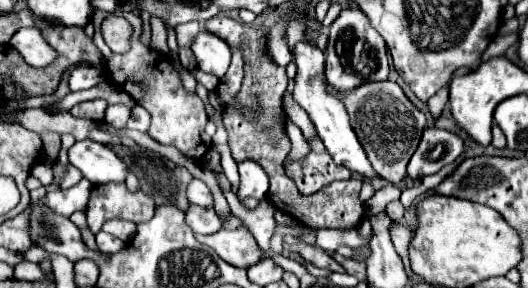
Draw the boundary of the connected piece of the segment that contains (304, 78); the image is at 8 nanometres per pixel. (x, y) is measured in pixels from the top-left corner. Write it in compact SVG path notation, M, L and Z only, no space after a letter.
M298 41L294 45L294 63L298 67L298 73L296 73L296 79L294 79L294 91L292 91L292 97L304 107L304 111L310 115L310 121L314 123L316 131L318 131L318 137L322 139L322 143L326 145L330 157L338 163L338 165L344 165L348 167L350 171L356 171L360 175L366 175L368 179L376 177L376 171L372 169L360 141L356 139L356 133L352 131L350 123L348 123L348 113L344 111L344 103L340 103L334 93L332 93L332 87L328 85L326 77L324 77L324 53L306 43L306 41Z

